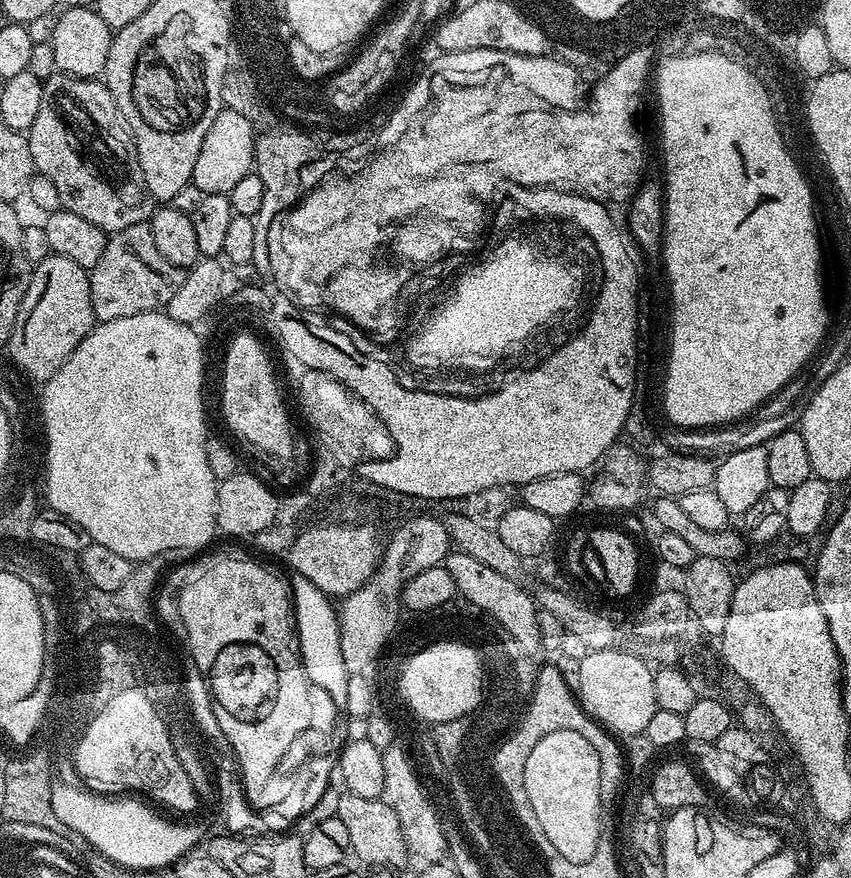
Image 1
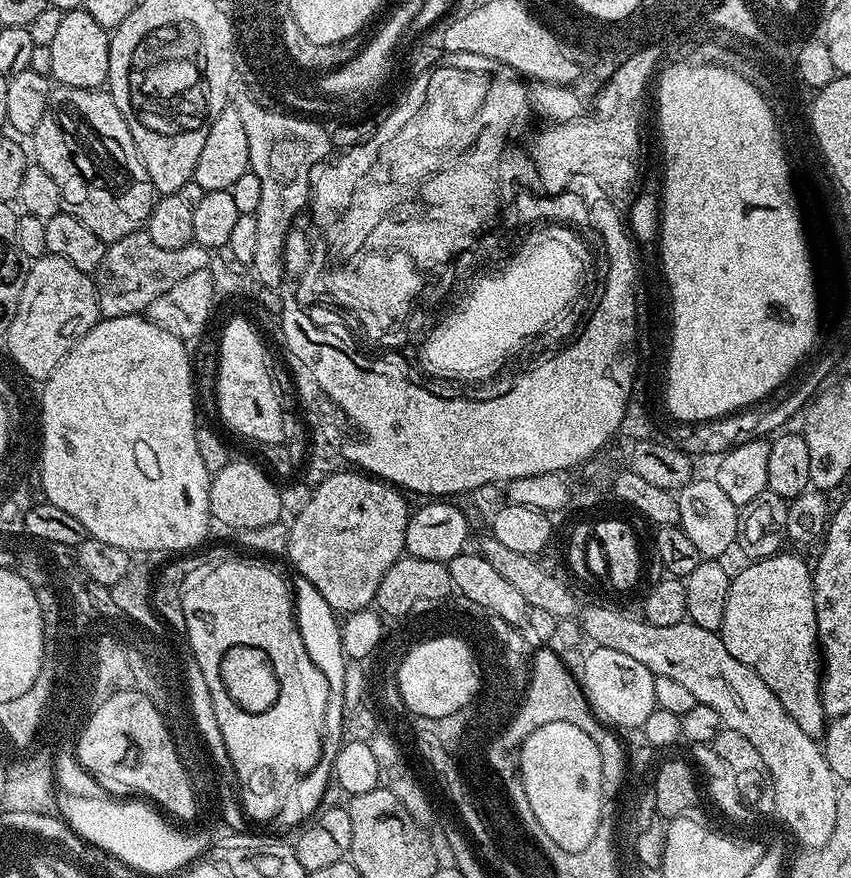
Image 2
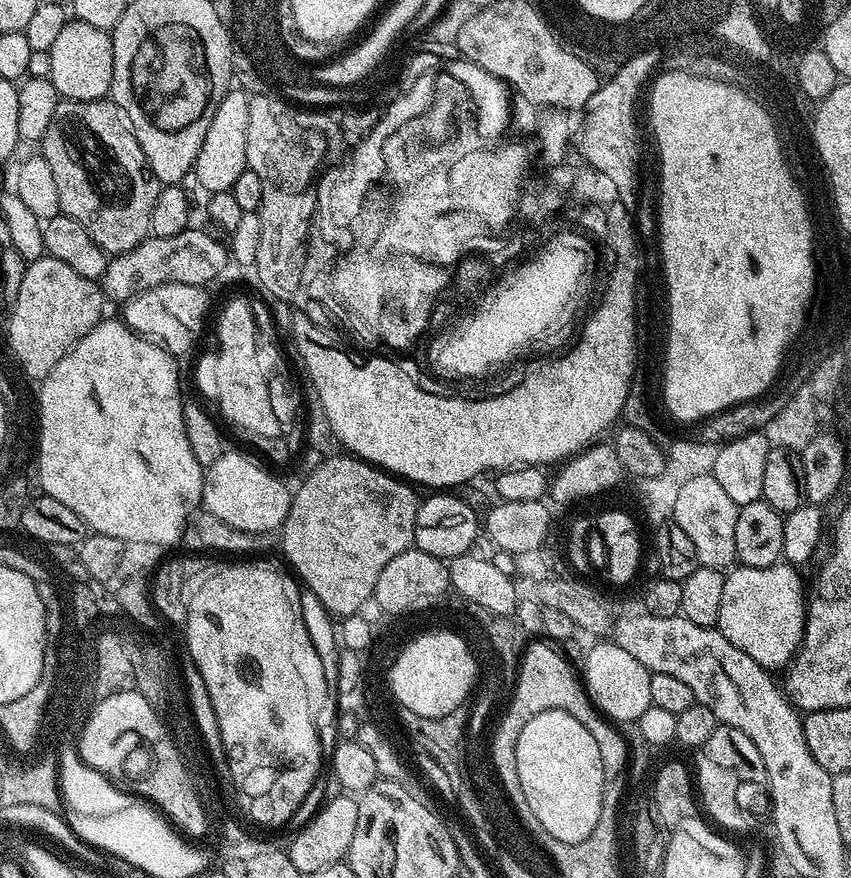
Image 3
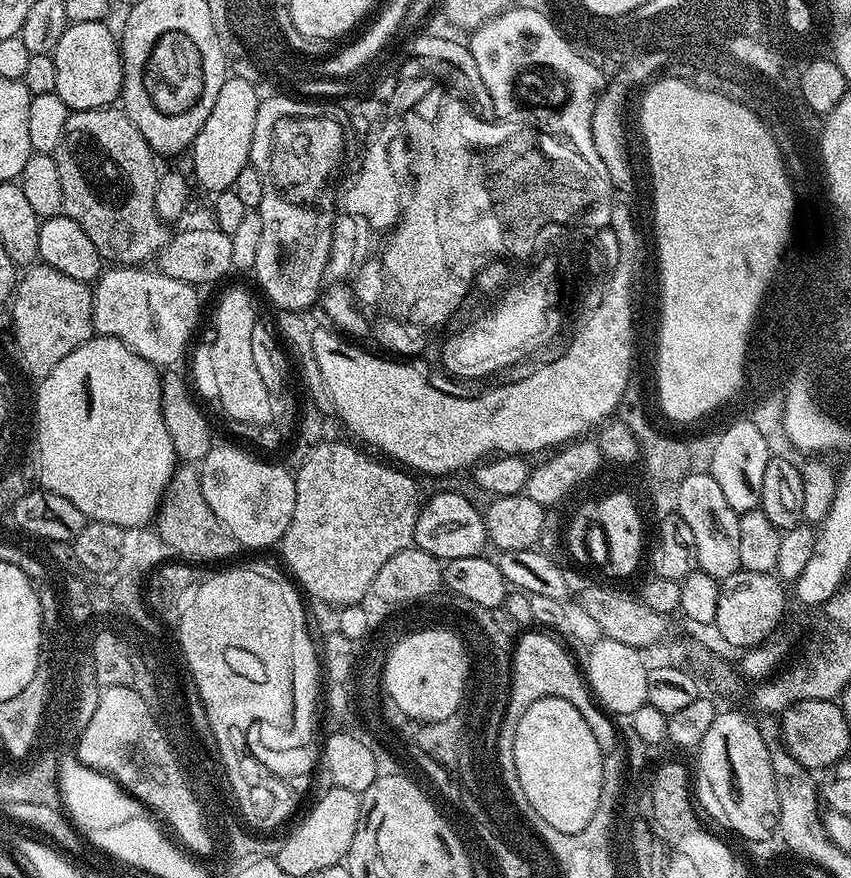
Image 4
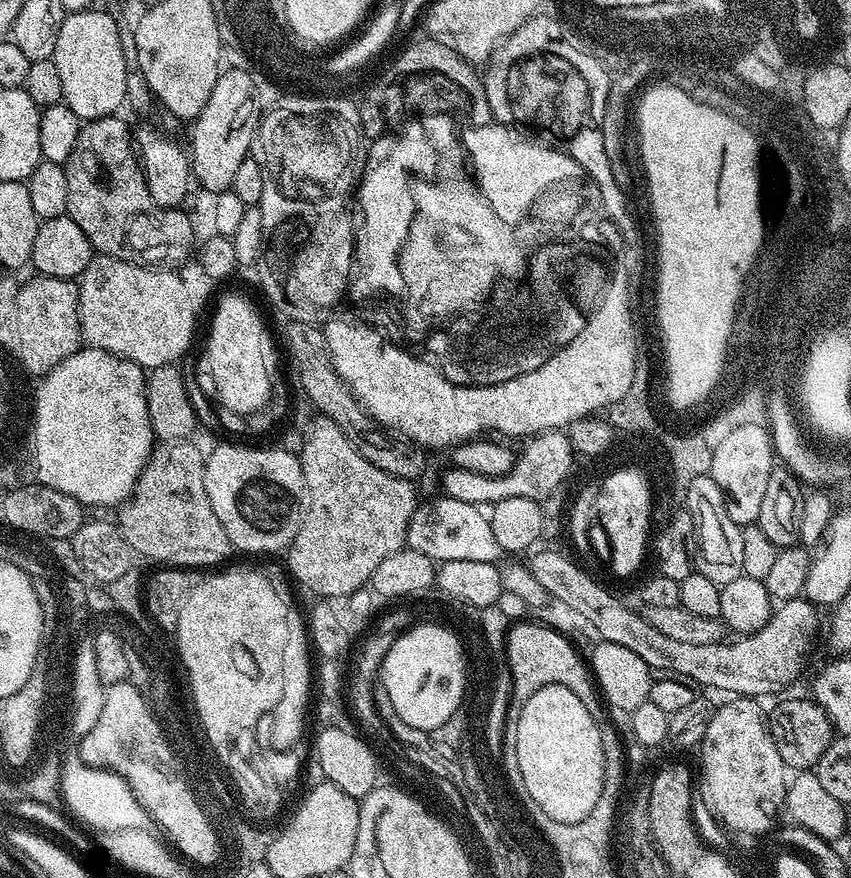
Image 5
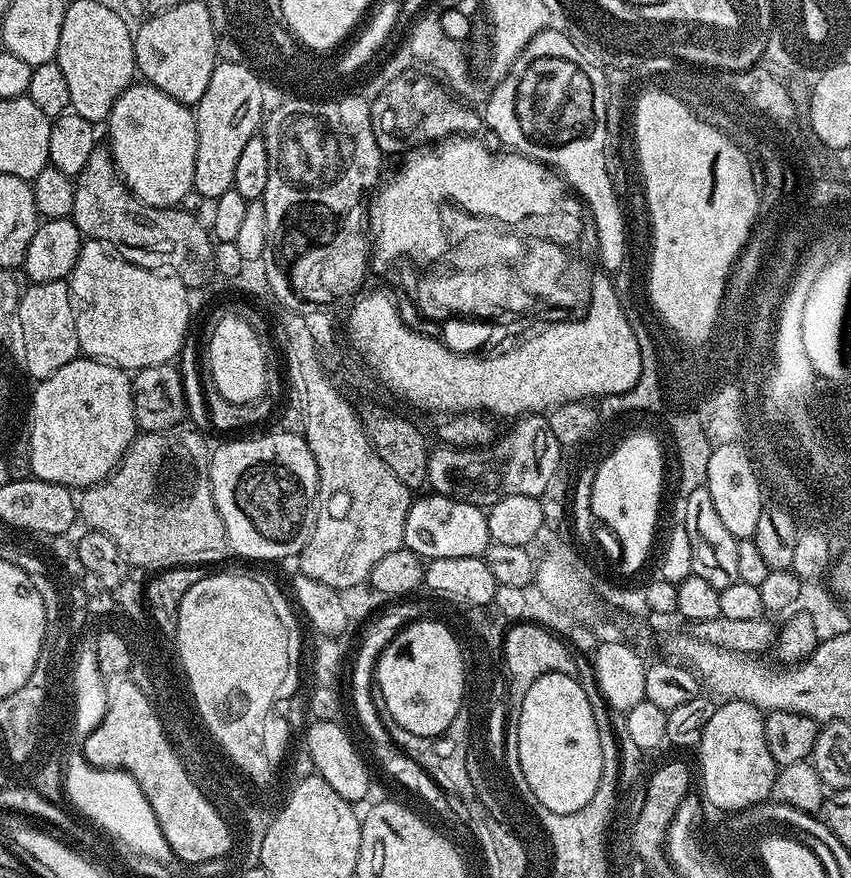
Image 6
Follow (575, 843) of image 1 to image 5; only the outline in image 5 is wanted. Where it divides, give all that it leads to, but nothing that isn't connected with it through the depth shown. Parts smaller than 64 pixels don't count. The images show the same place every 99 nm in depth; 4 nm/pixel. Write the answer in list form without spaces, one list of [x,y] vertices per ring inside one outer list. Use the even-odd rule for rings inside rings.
[[[547,684],[530,696],[526,706],[522,706],[522,714],[518,714],[516,757],[518,770],[522,770],[522,781],[526,782],[534,802],[542,806],[542,814],[557,822],[573,824],[582,822],[582,818],[594,810],[594,802],[598,802],[604,780],[602,741],[594,718],[590,718],[590,710],[582,706],[582,698],[578,698],[574,690],[566,690],[566,686],[561,684]]]

